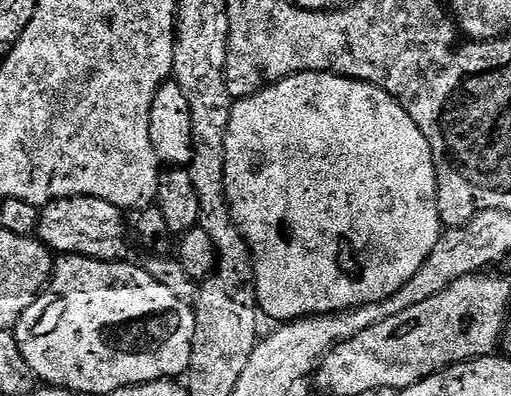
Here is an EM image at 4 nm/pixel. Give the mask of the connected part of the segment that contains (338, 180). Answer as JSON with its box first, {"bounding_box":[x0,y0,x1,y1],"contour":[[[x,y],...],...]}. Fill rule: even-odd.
{"bounding_box":[222,72,444,322],"contour":[[[301,72],[284,78],[279,84],[271,84],[255,96],[233,101],[222,154],[230,217],[254,259],[254,281],[261,315],[278,320],[274,322],[333,316],[366,304],[375,304],[396,294],[396,290],[400,290],[400,286],[404,286],[404,282],[408,282],[408,278],[420,270],[444,231],[442,219],[438,217],[438,175],[428,142],[397,100],[393,100],[383,88],[367,84],[365,80],[349,80],[346,76],[337,76],[331,72]]]}

